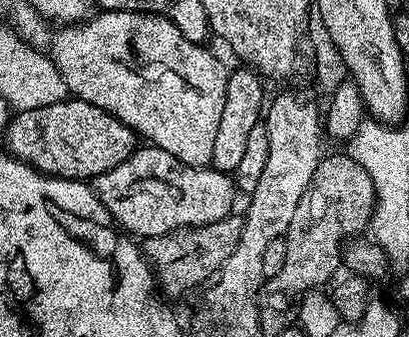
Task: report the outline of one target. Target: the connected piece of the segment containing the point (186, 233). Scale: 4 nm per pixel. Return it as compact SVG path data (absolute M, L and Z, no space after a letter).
M230 216L215 223L179 227L175 231L144 239L143 253L153 268L158 287L166 295L185 294L196 286L204 287L220 270L227 256L235 252L235 244L239 244L242 225L240 217Z

